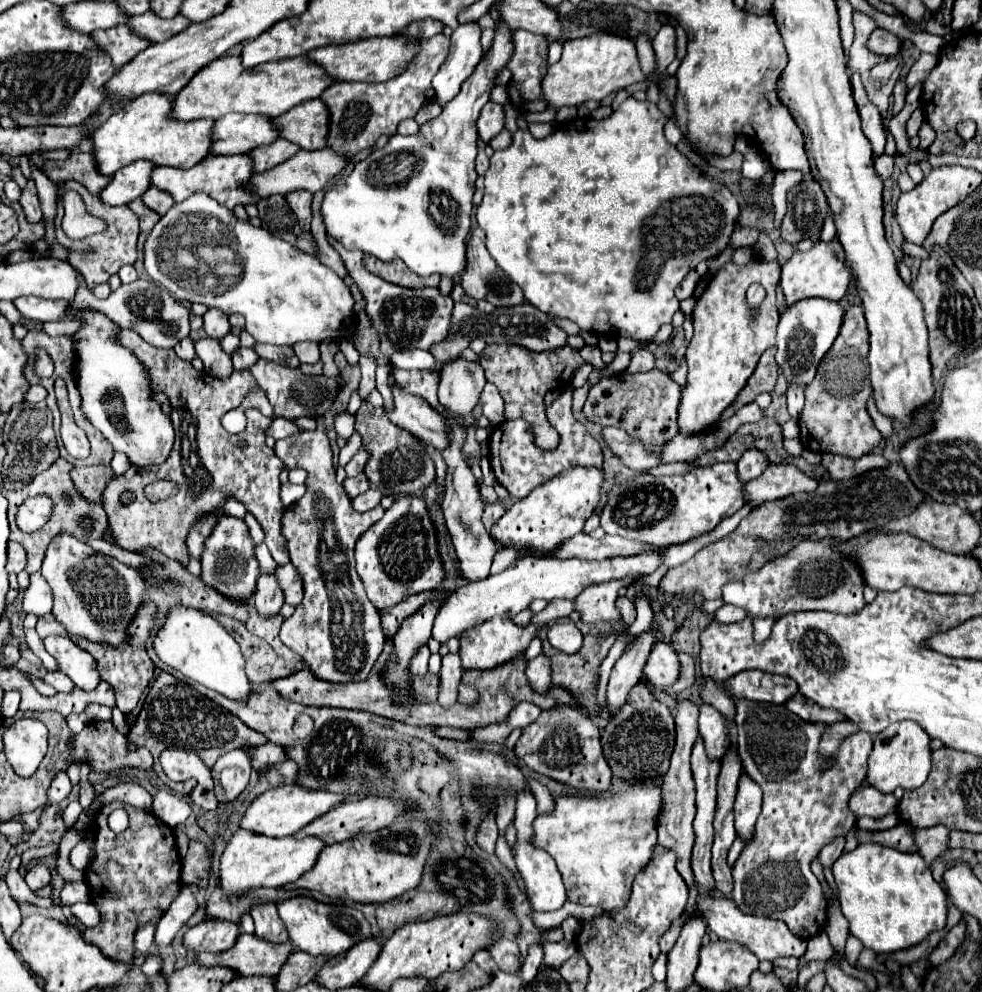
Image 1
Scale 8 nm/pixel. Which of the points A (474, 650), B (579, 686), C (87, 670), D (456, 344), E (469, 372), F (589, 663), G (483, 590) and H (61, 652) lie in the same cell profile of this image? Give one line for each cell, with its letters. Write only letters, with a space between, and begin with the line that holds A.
A
B F
C H
D
E
G

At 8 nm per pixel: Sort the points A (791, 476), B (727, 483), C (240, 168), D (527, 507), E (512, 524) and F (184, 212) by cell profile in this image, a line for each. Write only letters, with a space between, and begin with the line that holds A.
A
B
C
D E
F

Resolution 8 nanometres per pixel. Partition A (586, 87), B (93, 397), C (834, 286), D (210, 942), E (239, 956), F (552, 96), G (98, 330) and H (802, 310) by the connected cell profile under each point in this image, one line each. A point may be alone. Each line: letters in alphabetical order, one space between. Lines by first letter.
A F
B G
C
D
E
H

